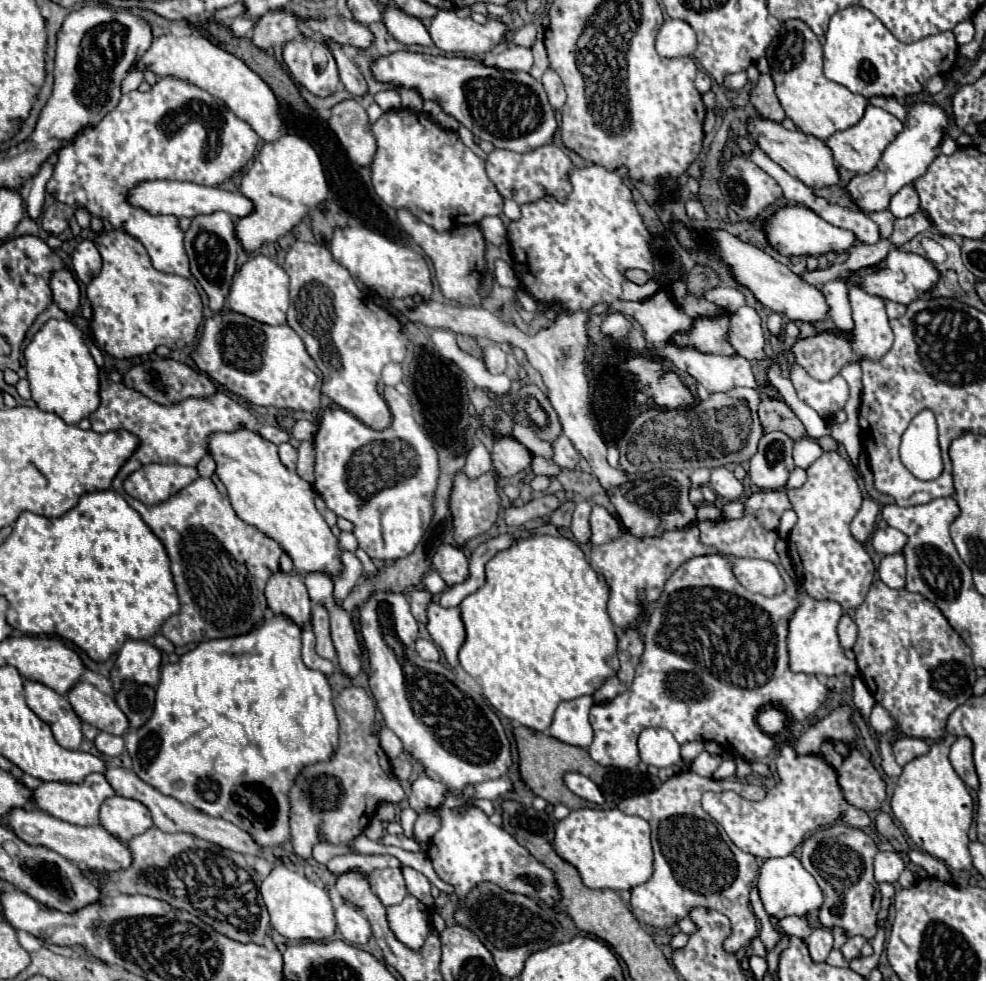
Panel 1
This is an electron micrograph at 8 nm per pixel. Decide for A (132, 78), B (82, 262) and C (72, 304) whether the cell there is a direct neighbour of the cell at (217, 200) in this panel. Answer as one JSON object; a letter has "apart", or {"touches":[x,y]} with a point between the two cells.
{"A":"apart","B":"apart","C":"apart"}

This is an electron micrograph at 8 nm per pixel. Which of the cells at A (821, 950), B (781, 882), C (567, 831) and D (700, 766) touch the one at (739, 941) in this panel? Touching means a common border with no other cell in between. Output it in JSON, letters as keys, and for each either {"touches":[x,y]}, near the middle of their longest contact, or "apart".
{"A":"apart","B":{"touches":[758,874]},"C":{"touches":[650,843]},"D":{"touches":[700,774]}}

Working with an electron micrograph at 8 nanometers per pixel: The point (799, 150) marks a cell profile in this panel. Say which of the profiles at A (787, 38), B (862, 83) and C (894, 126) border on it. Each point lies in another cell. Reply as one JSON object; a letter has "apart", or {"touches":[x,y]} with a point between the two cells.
{"A":{"touches":[811,134]},"B":"apart","C":{"touches":[831,152]}}

